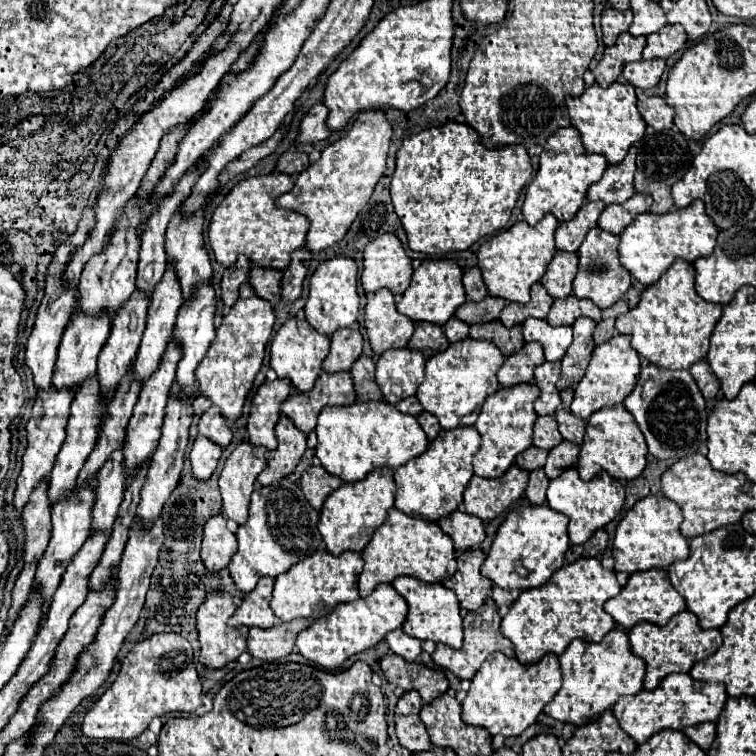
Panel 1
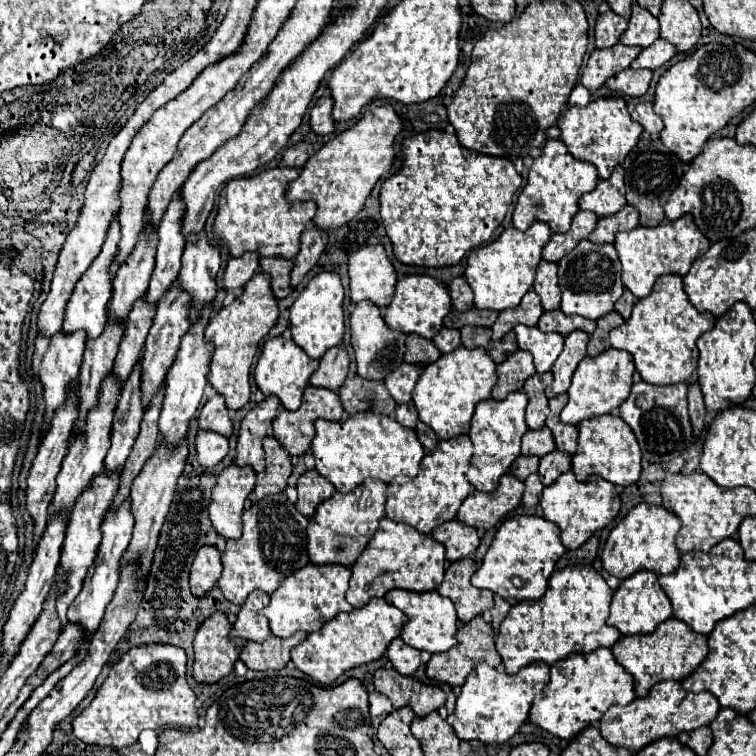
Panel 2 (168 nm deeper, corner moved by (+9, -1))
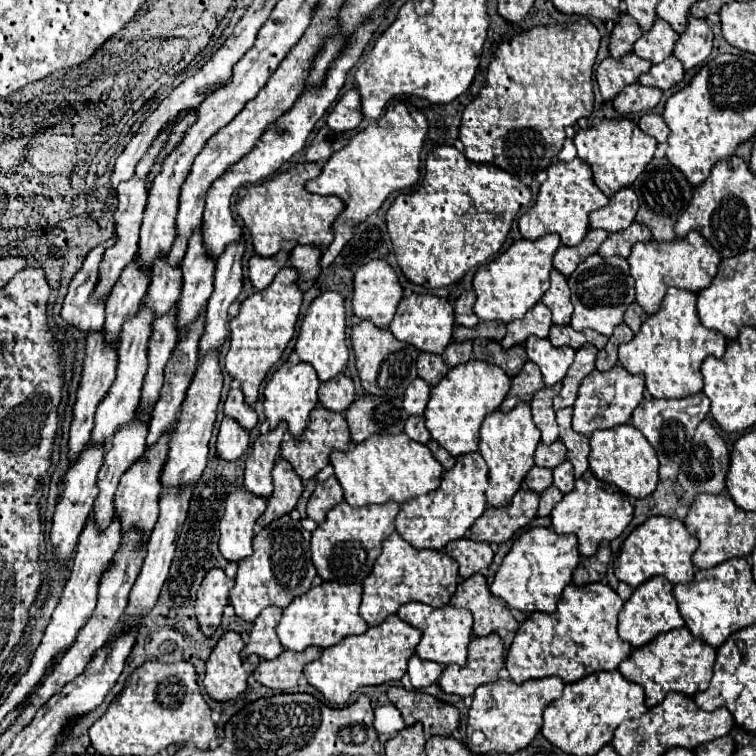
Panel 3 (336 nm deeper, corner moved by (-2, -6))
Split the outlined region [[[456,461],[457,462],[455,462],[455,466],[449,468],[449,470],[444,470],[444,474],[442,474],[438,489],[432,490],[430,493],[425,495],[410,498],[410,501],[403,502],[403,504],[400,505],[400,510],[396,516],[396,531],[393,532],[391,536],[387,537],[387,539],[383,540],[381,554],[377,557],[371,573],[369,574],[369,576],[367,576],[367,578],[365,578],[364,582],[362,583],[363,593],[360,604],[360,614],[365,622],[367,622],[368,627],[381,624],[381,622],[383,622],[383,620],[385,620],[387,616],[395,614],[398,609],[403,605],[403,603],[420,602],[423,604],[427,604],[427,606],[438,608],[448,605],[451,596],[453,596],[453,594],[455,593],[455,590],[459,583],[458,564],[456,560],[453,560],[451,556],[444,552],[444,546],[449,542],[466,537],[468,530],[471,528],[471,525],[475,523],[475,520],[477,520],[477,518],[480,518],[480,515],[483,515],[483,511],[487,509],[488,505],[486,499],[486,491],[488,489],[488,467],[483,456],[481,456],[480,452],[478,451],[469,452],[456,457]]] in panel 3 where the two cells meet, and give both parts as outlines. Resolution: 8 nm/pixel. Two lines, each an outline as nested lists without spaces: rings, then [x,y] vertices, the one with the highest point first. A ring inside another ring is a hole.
[[[480,452],[456,457],[455,466],[444,470],[438,489],[403,502],[396,516],[396,532],[415,548],[442,550],[449,542],[467,536],[471,525],[487,509],[488,467]]]
[[[395,531],[383,540],[381,554],[362,583],[361,617],[370,627],[381,624],[406,602],[420,602],[433,608],[443,607],[449,604],[451,596],[455,593],[458,579],[458,564],[444,549],[415,548]]]

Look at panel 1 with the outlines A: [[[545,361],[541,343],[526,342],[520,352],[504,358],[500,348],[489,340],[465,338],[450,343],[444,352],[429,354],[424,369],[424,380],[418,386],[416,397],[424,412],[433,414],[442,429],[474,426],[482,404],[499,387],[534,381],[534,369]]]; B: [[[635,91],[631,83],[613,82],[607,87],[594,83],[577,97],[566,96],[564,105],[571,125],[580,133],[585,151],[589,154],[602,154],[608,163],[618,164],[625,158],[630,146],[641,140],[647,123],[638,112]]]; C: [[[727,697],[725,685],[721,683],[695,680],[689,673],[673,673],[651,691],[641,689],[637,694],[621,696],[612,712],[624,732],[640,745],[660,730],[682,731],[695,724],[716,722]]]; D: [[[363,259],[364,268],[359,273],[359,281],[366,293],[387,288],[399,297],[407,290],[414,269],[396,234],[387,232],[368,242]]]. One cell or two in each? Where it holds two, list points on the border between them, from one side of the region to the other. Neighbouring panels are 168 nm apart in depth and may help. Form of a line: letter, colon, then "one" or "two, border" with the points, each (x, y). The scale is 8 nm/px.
A: two, border (506, 358), (496, 371), (496, 378), (500, 386)
B: one
C: one
D: one

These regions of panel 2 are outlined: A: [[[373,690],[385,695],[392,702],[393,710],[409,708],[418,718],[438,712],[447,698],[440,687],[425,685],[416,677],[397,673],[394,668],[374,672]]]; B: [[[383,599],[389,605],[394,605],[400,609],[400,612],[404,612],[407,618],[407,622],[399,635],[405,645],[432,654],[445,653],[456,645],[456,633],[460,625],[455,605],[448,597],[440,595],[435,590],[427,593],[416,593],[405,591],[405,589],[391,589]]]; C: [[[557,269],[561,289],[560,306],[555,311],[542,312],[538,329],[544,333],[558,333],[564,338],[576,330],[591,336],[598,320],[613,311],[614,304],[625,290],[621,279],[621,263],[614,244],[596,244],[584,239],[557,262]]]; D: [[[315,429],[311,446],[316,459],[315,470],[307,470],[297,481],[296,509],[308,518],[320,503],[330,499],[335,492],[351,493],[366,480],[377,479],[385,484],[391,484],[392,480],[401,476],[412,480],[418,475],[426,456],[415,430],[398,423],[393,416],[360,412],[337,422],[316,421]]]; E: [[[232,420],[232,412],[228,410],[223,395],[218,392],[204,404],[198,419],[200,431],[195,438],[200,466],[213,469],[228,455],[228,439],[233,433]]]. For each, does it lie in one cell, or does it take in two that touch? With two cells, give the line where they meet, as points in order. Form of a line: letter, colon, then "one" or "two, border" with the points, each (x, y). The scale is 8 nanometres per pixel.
A: one
B: one
C: two, border (558, 310), (566, 314), (580, 315), (597, 321)
D: two, border (315, 470), (333, 484), (335, 491)
E: two, border (200, 428), (214, 430), (228, 438)

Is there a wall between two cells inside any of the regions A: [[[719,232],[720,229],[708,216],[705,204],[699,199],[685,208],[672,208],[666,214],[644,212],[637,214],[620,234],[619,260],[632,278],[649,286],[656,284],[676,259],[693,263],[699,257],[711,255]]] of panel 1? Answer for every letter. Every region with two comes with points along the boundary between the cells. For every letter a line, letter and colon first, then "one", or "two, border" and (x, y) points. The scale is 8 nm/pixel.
A: one

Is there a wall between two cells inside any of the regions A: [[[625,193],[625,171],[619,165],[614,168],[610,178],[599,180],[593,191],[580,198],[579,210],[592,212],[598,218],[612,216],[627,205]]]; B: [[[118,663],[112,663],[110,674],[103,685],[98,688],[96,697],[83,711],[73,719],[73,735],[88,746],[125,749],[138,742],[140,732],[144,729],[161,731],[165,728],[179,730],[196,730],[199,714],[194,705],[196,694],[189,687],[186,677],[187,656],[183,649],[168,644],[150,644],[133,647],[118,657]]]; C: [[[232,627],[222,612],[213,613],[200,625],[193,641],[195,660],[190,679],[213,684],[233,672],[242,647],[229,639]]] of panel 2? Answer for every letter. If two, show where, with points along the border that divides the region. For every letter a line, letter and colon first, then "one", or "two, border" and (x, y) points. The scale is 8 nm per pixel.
A: one
B: one
C: one

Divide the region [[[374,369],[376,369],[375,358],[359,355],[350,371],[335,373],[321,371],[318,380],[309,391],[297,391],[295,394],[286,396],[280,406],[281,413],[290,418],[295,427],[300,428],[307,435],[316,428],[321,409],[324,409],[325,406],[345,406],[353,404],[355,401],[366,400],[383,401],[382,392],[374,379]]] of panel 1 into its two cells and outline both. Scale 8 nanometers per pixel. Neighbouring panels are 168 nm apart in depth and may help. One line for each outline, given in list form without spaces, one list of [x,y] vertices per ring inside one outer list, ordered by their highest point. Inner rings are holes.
[[[359,355],[351,368],[351,376],[355,385],[357,401],[381,400],[383,396],[374,379],[376,359]]]
[[[321,371],[313,388],[286,396],[280,408],[282,415],[290,418],[295,427],[307,435],[316,428],[321,409],[325,406],[345,406],[355,401],[357,397],[351,371]]]

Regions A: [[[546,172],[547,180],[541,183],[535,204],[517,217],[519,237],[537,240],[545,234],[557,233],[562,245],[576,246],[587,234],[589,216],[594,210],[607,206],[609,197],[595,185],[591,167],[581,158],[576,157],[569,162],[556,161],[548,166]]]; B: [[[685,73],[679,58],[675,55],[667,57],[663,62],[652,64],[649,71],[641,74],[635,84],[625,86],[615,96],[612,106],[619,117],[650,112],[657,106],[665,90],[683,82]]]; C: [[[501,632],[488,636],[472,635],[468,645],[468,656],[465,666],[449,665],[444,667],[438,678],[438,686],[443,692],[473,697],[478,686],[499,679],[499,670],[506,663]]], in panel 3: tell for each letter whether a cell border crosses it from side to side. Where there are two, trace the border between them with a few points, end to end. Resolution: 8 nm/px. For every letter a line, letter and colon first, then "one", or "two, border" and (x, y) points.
A: one
B: two, border (637, 81), (650, 86), (663, 91)
C: one

